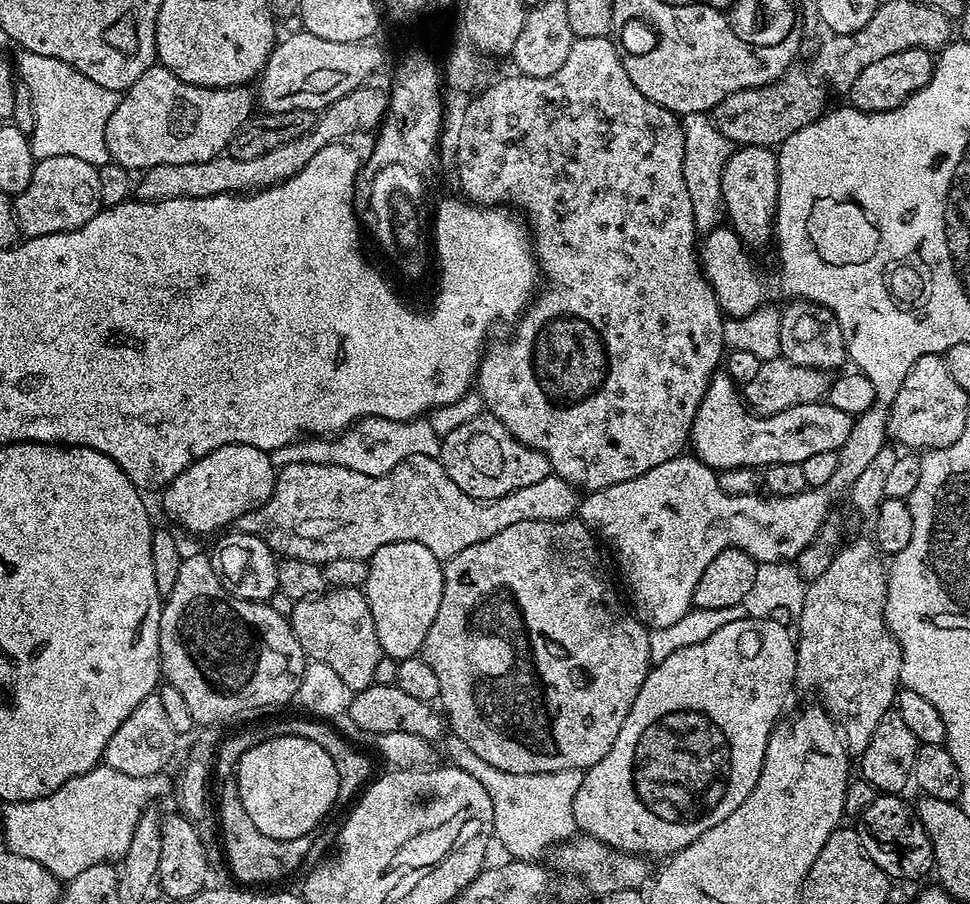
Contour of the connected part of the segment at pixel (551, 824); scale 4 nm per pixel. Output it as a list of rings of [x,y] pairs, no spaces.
[[[449,735],[443,744],[444,752],[448,755],[447,763],[458,770],[466,770],[470,778],[478,778],[478,782],[482,782],[482,790],[490,794],[490,802],[494,806],[492,830],[498,844],[500,840],[511,859],[535,861],[540,858],[536,856],[544,851],[545,855],[556,845],[577,835],[574,794],[578,794],[578,786],[582,786],[583,771],[506,774],[506,770],[497,770],[495,766],[490,766],[490,762],[482,762],[482,758],[478,758],[478,754],[474,754],[474,750],[462,742],[462,738]]]

